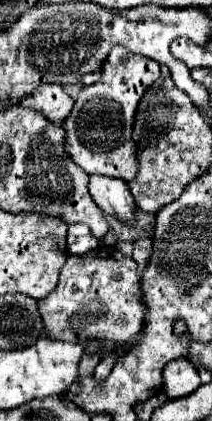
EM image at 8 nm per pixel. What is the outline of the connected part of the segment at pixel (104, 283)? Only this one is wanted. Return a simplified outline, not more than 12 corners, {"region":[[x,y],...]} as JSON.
{"region":[[116,248],[68,256],[36,302],[50,340],[80,342],[80,376],[134,342],[136,262]]}

